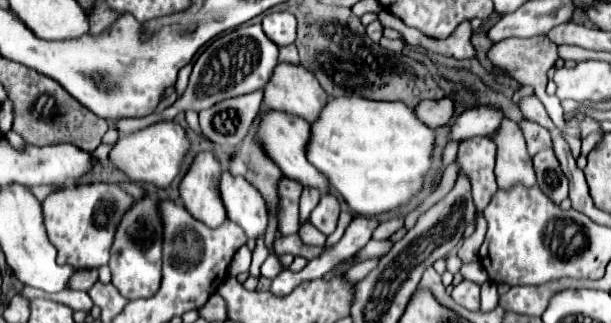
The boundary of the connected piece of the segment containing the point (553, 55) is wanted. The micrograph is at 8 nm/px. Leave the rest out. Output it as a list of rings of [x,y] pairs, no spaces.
[[[508,37],[508,39],[502,39],[498,41],[490,51],[488,51],[488,57],[490,61],[496,65],[496,67],[502,67],[510,73],[510,77],[522,85],[530,85],[534,89],[534,93],[538,95],[538,99],[542,101],[548,115],[552,119],[553,123],[564,131],[566,134],[570,134],[572,129],[567,129],[563,115],[564,110],[561,106],[559,99],[550,98],[546,93],[546,83],[548,83],[548,77],[546,77],[546,71],[550,67],[556,65],[556,61],[560,59],[558,57],[558,45],[554,45],[548,37],[530,37],[530,39],[518,39],[518,37]]]

